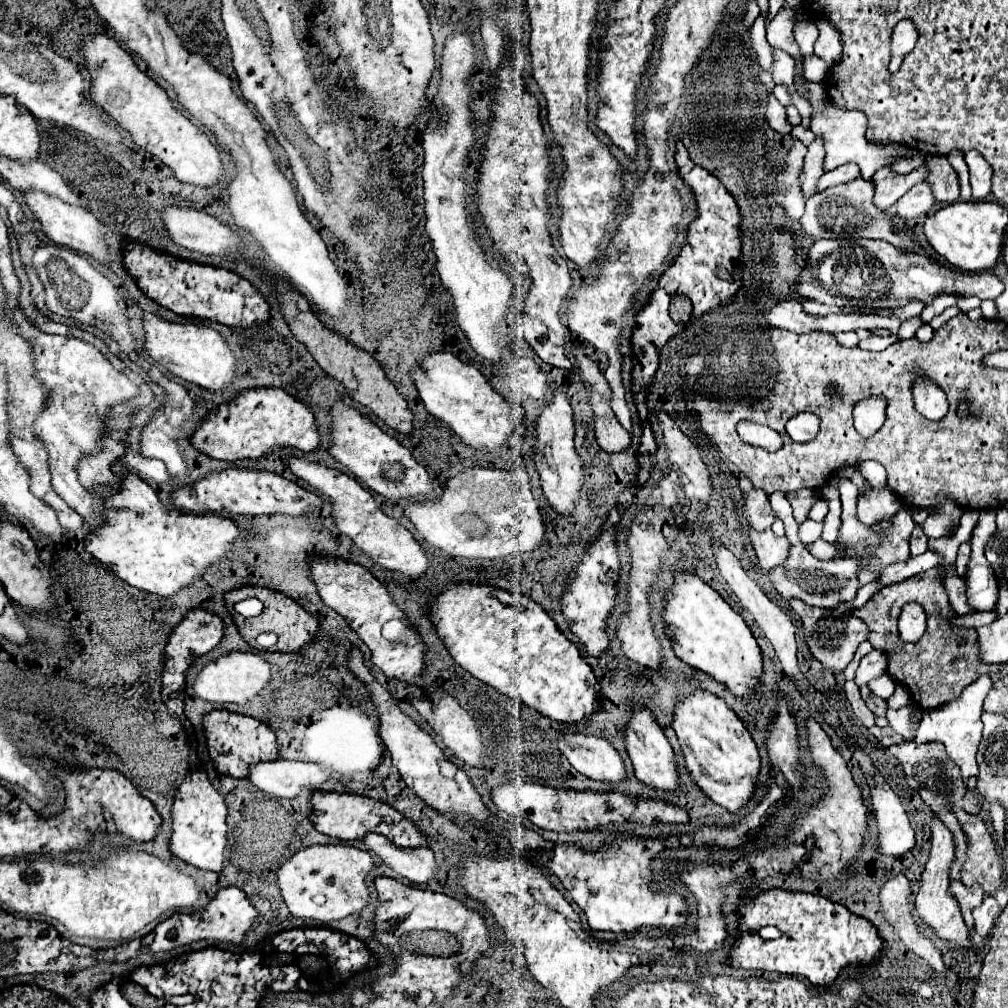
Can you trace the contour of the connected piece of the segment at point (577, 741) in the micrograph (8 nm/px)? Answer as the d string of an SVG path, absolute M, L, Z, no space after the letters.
M563 732L557 746L571 766L587 778L599 782L619 782L625 778L621 756L605 738L583 732Z

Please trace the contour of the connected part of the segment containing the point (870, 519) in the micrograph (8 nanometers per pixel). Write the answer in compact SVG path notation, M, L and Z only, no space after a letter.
M885 486L883 490L871 488L859 496L857 502L857 516L861 520L861 524L871 526L873 522L881 520L881 518L891 518L897 510L901 508L899 498L895 498L895 494L889 490L889 486Z

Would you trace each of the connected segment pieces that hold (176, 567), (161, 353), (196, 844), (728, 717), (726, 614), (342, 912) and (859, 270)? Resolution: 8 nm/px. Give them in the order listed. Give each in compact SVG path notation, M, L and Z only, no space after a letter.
M127 474L123 478L123 484L119 486L117 494L111 494L103 502L103 506L105 506L103 508L105 522L87 534L85 550L89 554L93 554L97 560L101 560L105 566L109 566L127 584L131 584L139 590L159 594L159 596L177 594L183 586L187 586L191 580L195 580L197 574L201 574L213 562L227 556L233 540L239 536L239 528L229 518L215 516L215 514L199 514L197 516L191 512L183 514L177 510L167 510L159 502L155 490L151 490L151 486L147 486L147 482L143 482L137 474Z
M143 312L143 330L145 330L145 350L149 356L171 374L193 382L207 390L223 390L231 384L235 376L237 358L225 344L225 340L205 324L177 324L159 318L157 314Z
M185 778L177 790L171 816L173 816L173 830L169 840L171 854L201 870L221 872L223 852L227 844L227 838L225 838L227 806L223 796L213 786L187 786L187 778Z
M693 690L683 702L675 704L673 730L685 756L685 768L693 782L719 806L735 812L753 796L759 774L759 750L739 716L707 690Z
M679 570L665 594L663 626L673 642L673 652L689 666L709 672L745 702L753 698L753 688L761 676L761 650L743 618L699 576Z
M317 844L295 852L277 870L277 884L293 916L329 924L331 920L341 920L365 908L369 900L365 876L371 872L371 868L373 860L369 852L343 844Z
M815 240L809 248L805 268L799 274L797 294L805 300L823 304L855 306L867 310L899 308L909 300L929 304L939 294L977 296L979 300L995 300L1003 292L1003 282L991 272L959 272L937 260L903 252L885 240Z

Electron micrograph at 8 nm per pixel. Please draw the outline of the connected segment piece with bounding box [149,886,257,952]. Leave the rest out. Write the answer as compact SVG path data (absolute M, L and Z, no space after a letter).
M227 886L221 888L213 900L207 904L205 910L195 912L195 914L173 914L171 918L167 918L165 922L157 924L155 928L155 938L149 944L151 952L159 952L159 950L173 950L177 946L185 946L191 944L195 940L203 940L203 938L211 938L211 940L229 940L233 944L241 944L241 938L245 938L245 934L251 928L251 922L257 918L257 910L251 906L251 902L247 900L245 892L241 892L235 886Z

